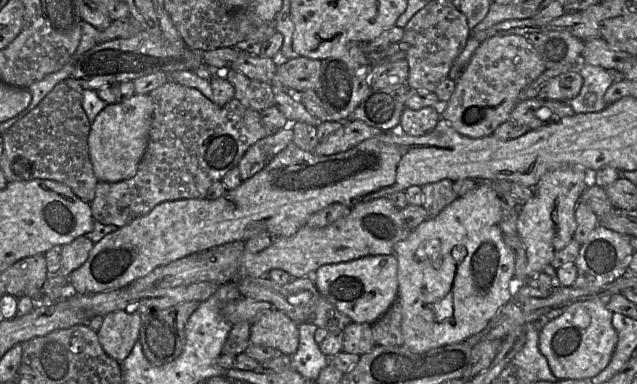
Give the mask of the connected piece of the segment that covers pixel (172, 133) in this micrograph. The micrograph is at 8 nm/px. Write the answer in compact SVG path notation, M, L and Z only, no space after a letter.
M168 81L149 93L153 102L153 117L148 143L136 174L119 182L98 182L95 197L89 203L92 217L104 225L121 228L136 218L148 214L156 205L180 199L203 199L215 182L238 165L246 151L272 132L263 125L260 112L253 110L236 98L224 106L217 106L199 90Z

